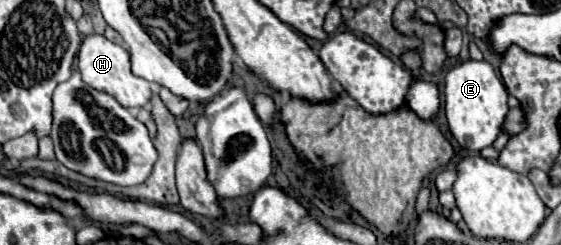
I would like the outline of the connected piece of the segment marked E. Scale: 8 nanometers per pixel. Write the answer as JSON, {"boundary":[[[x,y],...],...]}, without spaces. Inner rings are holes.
{"boundary":[[[483,60],[483,62],[463,62],[455,66],[447,76],[445,76],[445,114],[449,120],[451,134],[455,140],[467,148],[467,150],[483,150],[487,146],[493,146],[497,136],[503,130],[509,104],[507,104],[507,90],[503,82],[495,76],[493,68]]]}

